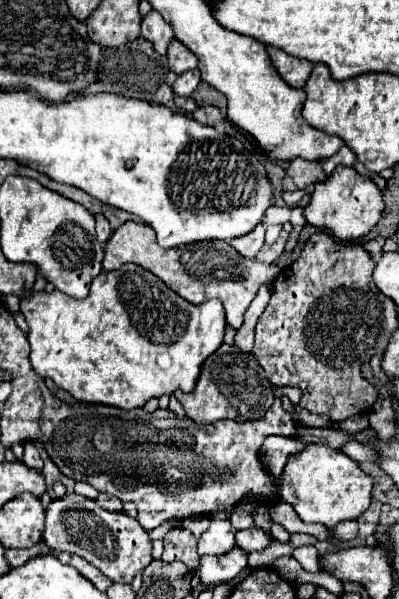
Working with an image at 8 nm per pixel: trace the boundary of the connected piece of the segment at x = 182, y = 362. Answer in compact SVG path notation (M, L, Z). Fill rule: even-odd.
M123 264L117 270L95 276L85 300L75 300L59 290L27 290L19 306L29 326L29 362L37 376L51 378L81 402L107 404L125 410L145 406L149 398L173 394L177 388L191 392L201 364L223 344L227 328L225 310L217 298L203 304L191 304L137 264Z

